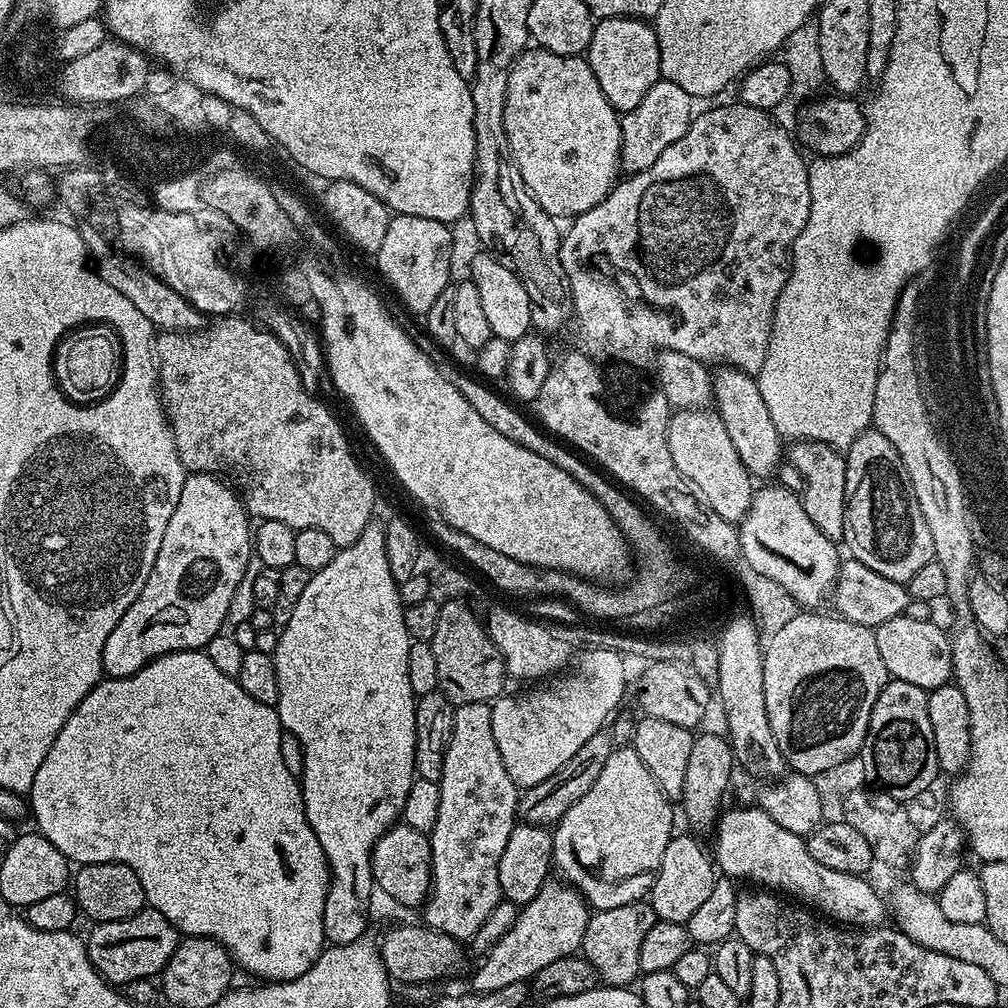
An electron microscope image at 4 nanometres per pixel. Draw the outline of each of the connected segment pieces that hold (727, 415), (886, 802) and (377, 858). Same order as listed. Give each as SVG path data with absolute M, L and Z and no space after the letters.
M727 366L717 367L711 375L714 411L722 418L722 426L726 426L726 435L730 437L734 450L738 450L742 466L746 466L749 476L757 481L767 481L764 480L767 476L775 477L782 463L782 437L774 426L774 418L770 418L770 410L766 410L762 390L758 390L756 385L756 376Z
M863 786L850 791L842 804L843 823L854 827L862 838L870 844L873 859L880 865L907 867L911 856L916 851L920 833L916 830L903 801L896 800L892 795L881 792L880 789Z
M403 822L393 824L382 838L378 838L372 851L372 883L382 886L407 910L419 909L432 890L431 839Z

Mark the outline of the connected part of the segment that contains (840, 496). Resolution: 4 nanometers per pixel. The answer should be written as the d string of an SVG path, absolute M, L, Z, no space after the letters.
M797 440L791 445L792 449L787 449L786 460L794 466L794 470L798 470L798 474L802 474L804 479L804 491L802 499L804 501L804 509L810 517L810 522L814 522L814 526L818 526L818 530L822 530L822 534L826 534L826 538L840 542L844 538L844 515L846 514L846 456L841 449L831 448L828 444L822 442L814 442L813 440Z

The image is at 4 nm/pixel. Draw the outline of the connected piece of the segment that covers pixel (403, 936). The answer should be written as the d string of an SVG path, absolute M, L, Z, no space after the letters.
M420 922L397 923L384 937L379 937L378 945L382 962L389 977L398 985L432 986L443 976L452 976L464 964L465 949L461 941L450 938Z

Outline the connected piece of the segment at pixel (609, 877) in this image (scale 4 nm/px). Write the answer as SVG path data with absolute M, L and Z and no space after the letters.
M617 747L606 758L602 774L560 821L551 829L552 863L555 871L567 883L571 884L589 905L596 910L614 910L614 906L633 904L635 900L644 900L651 893L656 871L660 869L662 854L672 840L672 804L673 801L654 782L654 774L646 770L642 758L638 758L635 748Z

